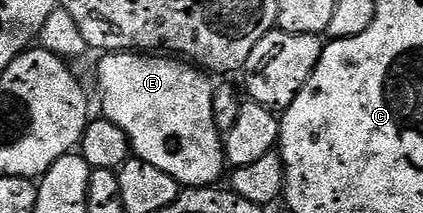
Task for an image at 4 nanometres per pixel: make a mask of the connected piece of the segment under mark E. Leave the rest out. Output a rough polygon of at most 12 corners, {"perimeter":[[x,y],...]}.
{"perimeter":[[107,52],[102,115],[183,188],[224,177],[214,83]]}

